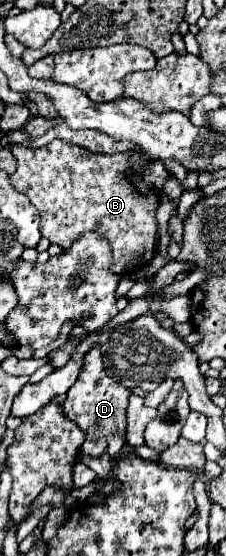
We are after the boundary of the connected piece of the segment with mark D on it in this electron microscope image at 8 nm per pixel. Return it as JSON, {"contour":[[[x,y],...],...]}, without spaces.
{"contour":[[[92,348],[86,354],[86,364],[76,380],[76,384],[68,390],[64,400],[64,412],[76,424],[82,424],[86,432],[86,444],[82,444],[82,454],[102,456],[108,454],[116,458],[122,448],[126,446],[126,404],[128,404],[130,390],[122,384],[116,384],[110,376],[106,376],[102,368],[100,348]]]}

